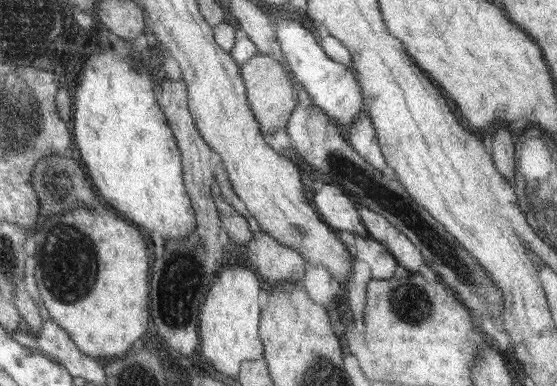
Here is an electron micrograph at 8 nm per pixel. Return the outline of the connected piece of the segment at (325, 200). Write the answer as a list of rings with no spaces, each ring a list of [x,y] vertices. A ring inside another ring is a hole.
[[[326,183],[318,189],[314,205],[318,205],[316,209],[322,219],[330,225],[330,229],[348,231],[354,237],[366,239],[366,225],[358,219],[360,213],[356,213],[356,207],[348,199],[348,195],[344,195],[344,191],[334,183]]]

